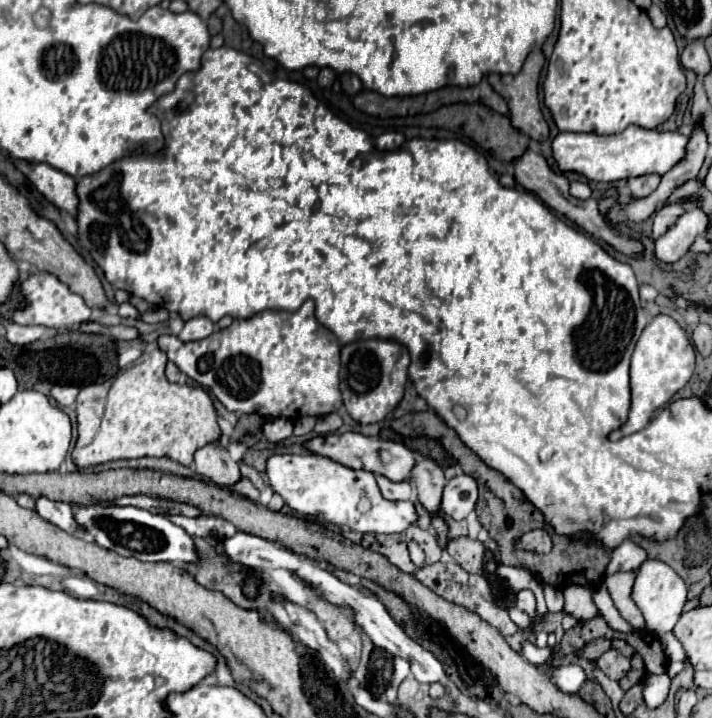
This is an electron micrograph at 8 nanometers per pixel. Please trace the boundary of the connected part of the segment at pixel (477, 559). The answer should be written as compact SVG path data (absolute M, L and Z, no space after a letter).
M469 537L451 539L447 545L447 553L467 571L467 573L479 573L485 559L485 547L481 541L473 541Z

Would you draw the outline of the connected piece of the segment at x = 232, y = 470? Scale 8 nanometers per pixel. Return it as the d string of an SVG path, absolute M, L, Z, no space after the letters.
M211 441L197 449L193 457L193 469L221 487L229 487L241 479L239 463L231 459L223 441Z

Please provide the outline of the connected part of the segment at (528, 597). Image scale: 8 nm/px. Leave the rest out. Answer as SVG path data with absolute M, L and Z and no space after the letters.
M519 591L519 593L515 595L515 607L529 615L529 619L531 619L529 631L535 633L535 627L537 627L537 623L543 619L543 615L537 613L537 605L535 605L535 597L533 597L533 593L531 593L531 591Z

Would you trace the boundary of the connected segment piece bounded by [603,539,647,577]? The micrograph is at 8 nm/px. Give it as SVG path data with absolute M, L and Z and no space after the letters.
M627 539L611 553L611 561L609 561L607 569L603 571L603 577L609 577L609 575L619 573L619 571L633 571L645 559L647 559L647 553L635 541Z

